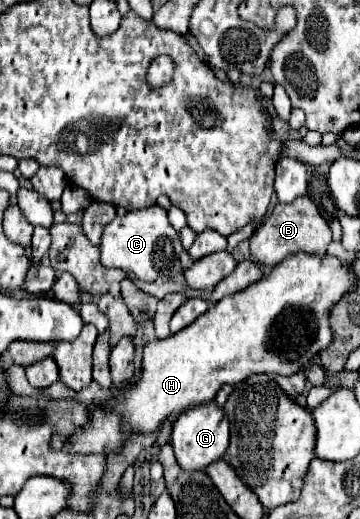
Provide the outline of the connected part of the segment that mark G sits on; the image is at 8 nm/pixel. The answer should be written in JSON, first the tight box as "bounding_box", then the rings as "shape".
{"bounding_box":[170,402,228,474],"shape":[[[208,402],[208,406],[186,410],[172,426],[170,444],[182,470],[188,470],[190,474],[206,470],[206,466],[220,460],[228,448],[228,418],[224,416],[224,410],[218,408],[214,402]]]}

